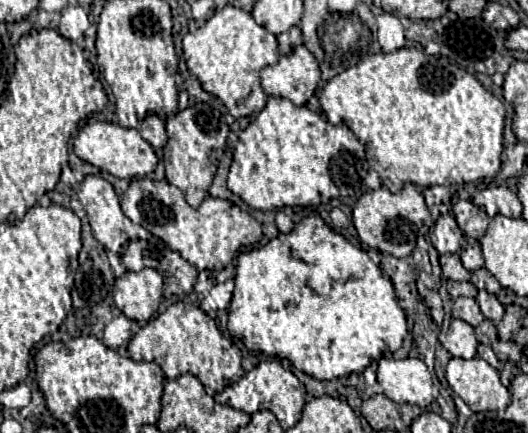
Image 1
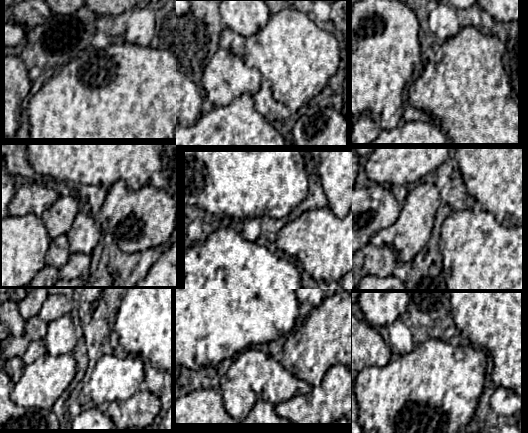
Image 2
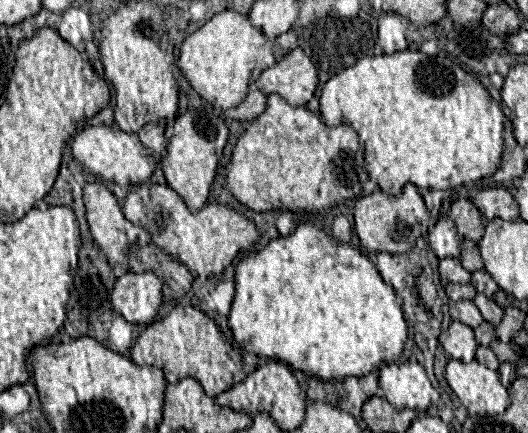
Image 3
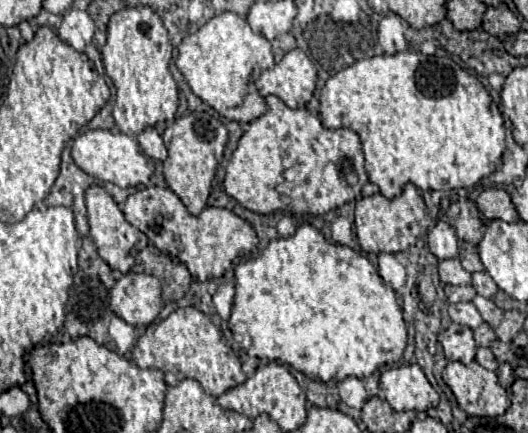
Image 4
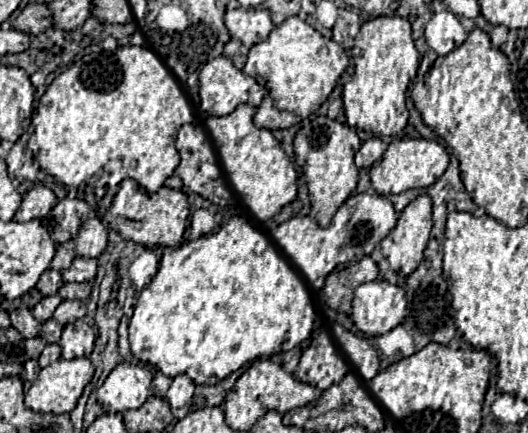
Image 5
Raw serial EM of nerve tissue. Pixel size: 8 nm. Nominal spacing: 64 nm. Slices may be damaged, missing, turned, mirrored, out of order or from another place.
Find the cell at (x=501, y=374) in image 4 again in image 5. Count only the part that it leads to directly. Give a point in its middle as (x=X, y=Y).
(x=31, y=368)

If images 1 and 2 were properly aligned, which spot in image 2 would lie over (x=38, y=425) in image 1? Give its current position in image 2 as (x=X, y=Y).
(x=481, y=428)

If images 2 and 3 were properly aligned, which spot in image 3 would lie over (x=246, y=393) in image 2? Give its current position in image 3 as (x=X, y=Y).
(x=279, y=404)

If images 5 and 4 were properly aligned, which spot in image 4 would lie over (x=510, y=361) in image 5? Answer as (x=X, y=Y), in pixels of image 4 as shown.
(x=10, y=357)

